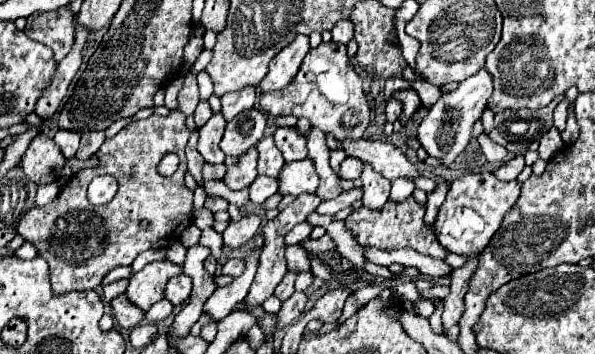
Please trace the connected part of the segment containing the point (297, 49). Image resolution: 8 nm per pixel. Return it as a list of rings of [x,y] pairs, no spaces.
[[[297,35],[285,49],[281,49],[269,63],[269,73],[261,81],[261,91],[275,91],[283,89],[293,81],[297,75],[297,69],[301,67],[303,57],[309,51],[309,37],[307,35]]]

